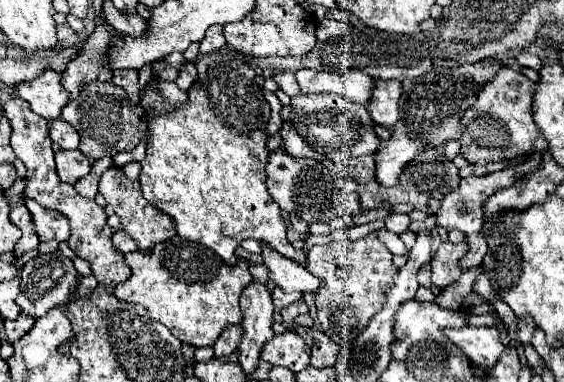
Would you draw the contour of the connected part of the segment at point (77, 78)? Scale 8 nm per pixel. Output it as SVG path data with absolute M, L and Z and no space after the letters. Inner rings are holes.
M103 23L97 25L95 31L89 35L89 41L85 41L85 49L75 57L65 73L63 73L63 87L69 93L69 99L77 99L81 89L91 81L107 83L111 81L111 71L105 65L105 49L109 47L109 39L113 35L113 29Z

